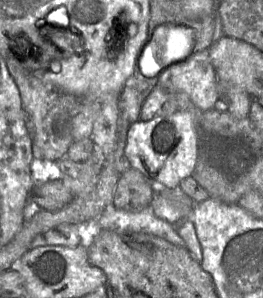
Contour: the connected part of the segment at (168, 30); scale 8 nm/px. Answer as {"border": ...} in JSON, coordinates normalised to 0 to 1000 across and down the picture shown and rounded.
{"border":[[[624,81],[589,94],[570,138],[544,161],[616,228],[711,195],[741,151],[741,121],[696,84]]]}

